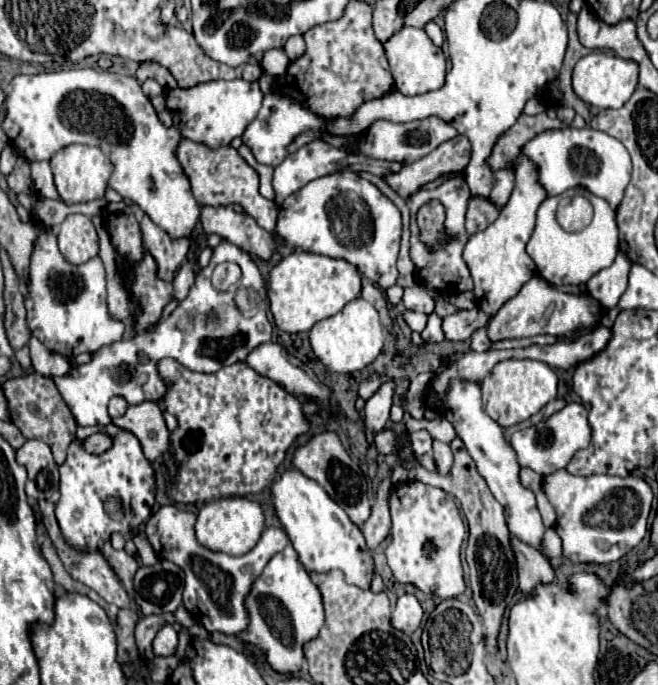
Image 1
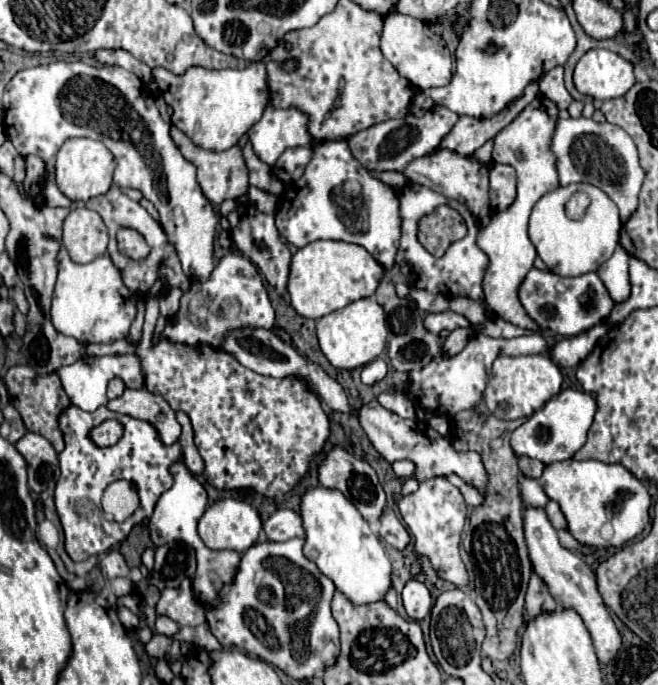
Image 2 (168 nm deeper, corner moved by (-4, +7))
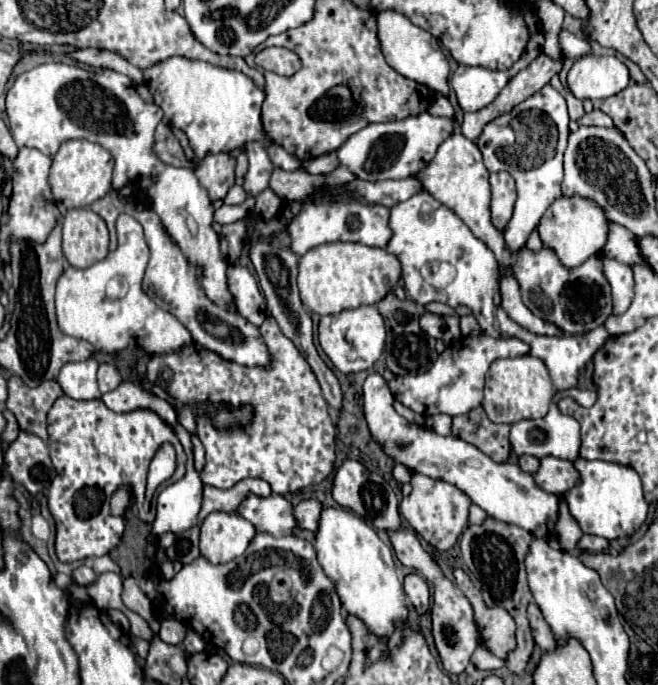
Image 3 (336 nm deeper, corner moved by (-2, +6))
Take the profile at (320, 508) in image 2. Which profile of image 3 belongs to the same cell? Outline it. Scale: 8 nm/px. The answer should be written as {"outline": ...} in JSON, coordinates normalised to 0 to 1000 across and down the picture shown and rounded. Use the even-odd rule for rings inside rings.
{"outline":[[[494,742],[488,747],[488,762],[476,797],[494,838],[509,850],[509,861],[527,896],[552,905],[552,911],[582,934],[591,934],[603,908],[612,908],[619,917],[622,891],[597,809],[552,756],[530,745]]]}

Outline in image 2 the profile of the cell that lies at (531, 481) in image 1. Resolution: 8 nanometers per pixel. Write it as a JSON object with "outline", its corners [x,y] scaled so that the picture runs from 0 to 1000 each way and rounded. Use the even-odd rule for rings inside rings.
{"outline":[[[792,667],[789,670],[789,688],[798,693],[798,696],[807,696],[807,699],[819,699],[822,691],[825,691],[828,679],[816,670],[807,670],[807,667]]]}

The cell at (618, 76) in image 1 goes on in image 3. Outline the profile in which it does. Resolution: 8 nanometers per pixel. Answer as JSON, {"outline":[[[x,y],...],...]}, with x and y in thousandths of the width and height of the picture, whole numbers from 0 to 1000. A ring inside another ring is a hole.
{"outline":[[[883,82],[862,108],[862,126],[880,146],[916,146],[956,123],[956,102],[935,82]]]}

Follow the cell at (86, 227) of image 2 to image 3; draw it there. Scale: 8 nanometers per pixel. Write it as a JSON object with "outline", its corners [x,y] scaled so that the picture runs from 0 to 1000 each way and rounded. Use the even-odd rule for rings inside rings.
{"outline":[[[102,307],[96,318],[96,371],[114,391],[132,391],[163,374],[166,336],[141,307]]]}

